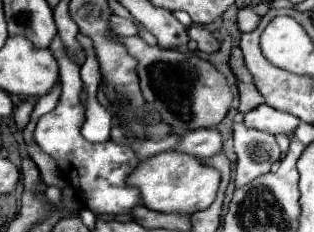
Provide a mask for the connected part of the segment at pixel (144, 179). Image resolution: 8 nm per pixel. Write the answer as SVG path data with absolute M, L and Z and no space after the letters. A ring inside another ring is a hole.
M175 151L153 155L151 159L139 163L127 177L129 187L139 189L141 201L147 209L177 215L193 215L197 211L207 209L215 201L219 181L221 177L213 167L205 167L197 157Z

